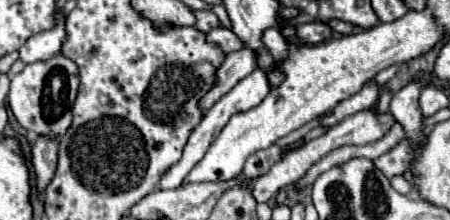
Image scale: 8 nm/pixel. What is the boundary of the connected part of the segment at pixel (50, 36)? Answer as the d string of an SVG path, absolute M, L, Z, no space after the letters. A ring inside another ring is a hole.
M59 17L55 25L47 31L41 31L27 39L27 43L19 49L23 63L35 63L35 61L49 61L51 57L61 53L61 47L65 43L65 19Z

